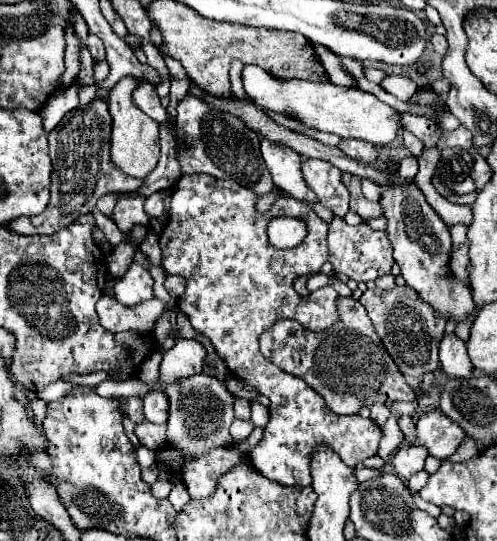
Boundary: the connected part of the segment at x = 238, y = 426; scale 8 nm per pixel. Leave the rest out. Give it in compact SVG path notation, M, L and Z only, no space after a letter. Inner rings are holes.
M235 420L235 422L231 424L231 436L233 436L233 442L245 440L245 438L251 434L253 428L255 428L255 424L253 424L251 420Z

